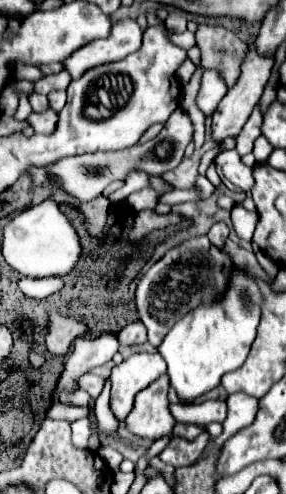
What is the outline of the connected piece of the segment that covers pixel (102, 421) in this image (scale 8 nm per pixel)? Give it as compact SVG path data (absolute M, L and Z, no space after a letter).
M108 378L101 396L95 400L95 414L97 414L97 420L99 420L101 434L115 440L117 438L117 430L119 430L119 422L113 418L113 414L111 414L111 410L107 406L107 400L110 400L110 388L111 382Z

